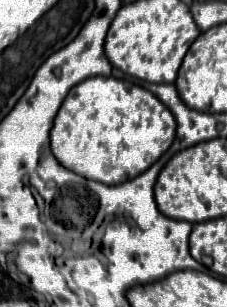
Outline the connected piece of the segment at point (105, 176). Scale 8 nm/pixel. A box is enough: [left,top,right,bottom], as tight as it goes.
[51,76,175,184]

